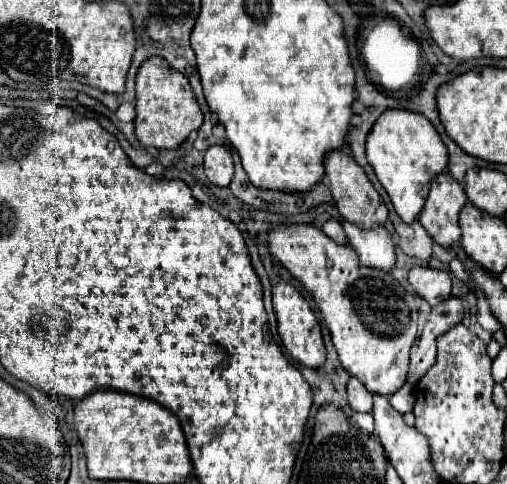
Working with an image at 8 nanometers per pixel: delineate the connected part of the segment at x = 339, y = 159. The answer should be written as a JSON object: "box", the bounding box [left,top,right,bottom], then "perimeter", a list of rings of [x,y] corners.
{"box":[324,150,388,230],"perimeter":[[[330,150],[324,156],[324,168],[326,168],[326,178],[330,184],[334,204],[344,220],[348,220],[350,224],[354,224],[362,230],[370,230],[370,228],[378,228],[378,226],[386,224],[388,210],[382,204],[380,194],[376,192],[376,188],[370,184],[368,176],[362,172],[362,168],[354,162],[354,158],[346,150]]]}

